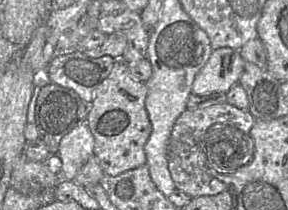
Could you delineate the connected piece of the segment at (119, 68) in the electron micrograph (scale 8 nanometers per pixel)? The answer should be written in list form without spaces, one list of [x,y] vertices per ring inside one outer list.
[[[116,59],[109,76],[96,91],[89,104],[86,122],[94,136],[94,156],[102,170],[117,176],[147,163],[145,145],[152,133],[152,124],[145,103],[147,85],[133,77],[123,59]]]

